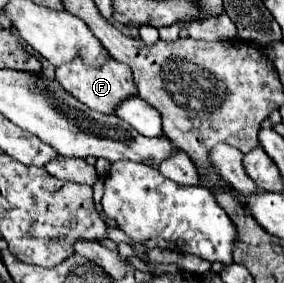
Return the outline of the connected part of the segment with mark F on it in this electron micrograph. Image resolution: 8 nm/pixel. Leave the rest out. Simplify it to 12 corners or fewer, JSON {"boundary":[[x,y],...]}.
{"boundary":[[113,57],[57,67],[55,79],[89,109],[113,113],[137,93],[129,67]]}

